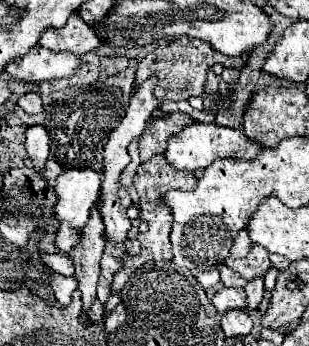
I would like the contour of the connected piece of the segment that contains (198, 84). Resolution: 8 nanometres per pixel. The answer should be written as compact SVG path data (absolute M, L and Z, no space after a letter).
M182 37L182 41L170 41L160 45L156 51L148 53L136 67L136 79L134 79L134 93L138 91L138 85L150 77L158 79L158 85L154 87L154 97L158 103L162 101L182 101L190 95L204 95L204 83L206 83L206 71L214 63L222 63L224 67L238 67L242 65L242 57L228 57L218 53L216 49L210 49L210 45L202 45L202 41L190 41L188 37Z

